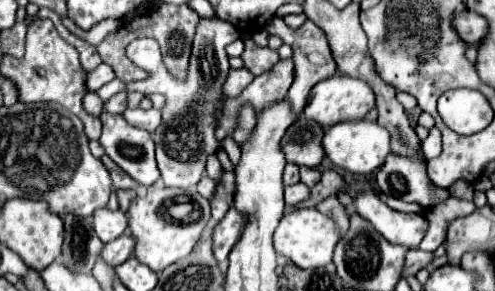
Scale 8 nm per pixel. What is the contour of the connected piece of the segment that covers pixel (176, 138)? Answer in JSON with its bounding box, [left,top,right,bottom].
[126,17,240,189]

